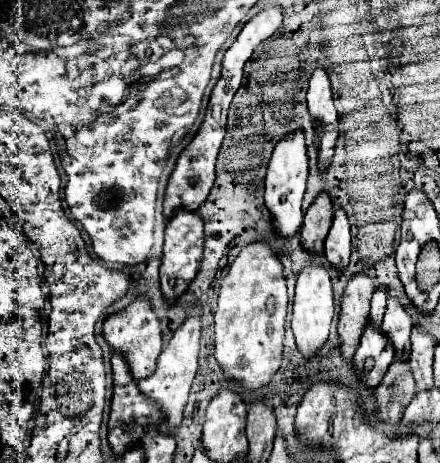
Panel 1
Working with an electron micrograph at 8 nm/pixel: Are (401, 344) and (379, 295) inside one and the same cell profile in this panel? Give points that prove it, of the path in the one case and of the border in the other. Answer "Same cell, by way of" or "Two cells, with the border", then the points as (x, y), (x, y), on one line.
Two cells, with the border (381, 329), (389, 297)

